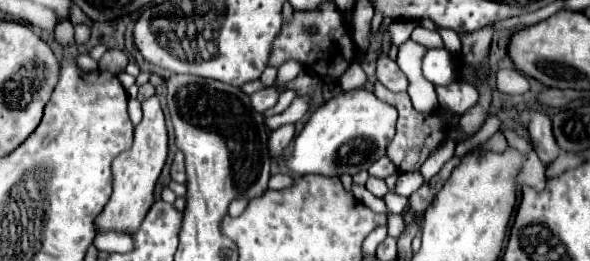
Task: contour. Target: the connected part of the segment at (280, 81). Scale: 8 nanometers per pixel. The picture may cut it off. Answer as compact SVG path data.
M287 59L281 67L279 67L279 77L277 77L277 87L279 91L285 91L285 83L295 79L297 73L303 69L303 65L297 59Z

